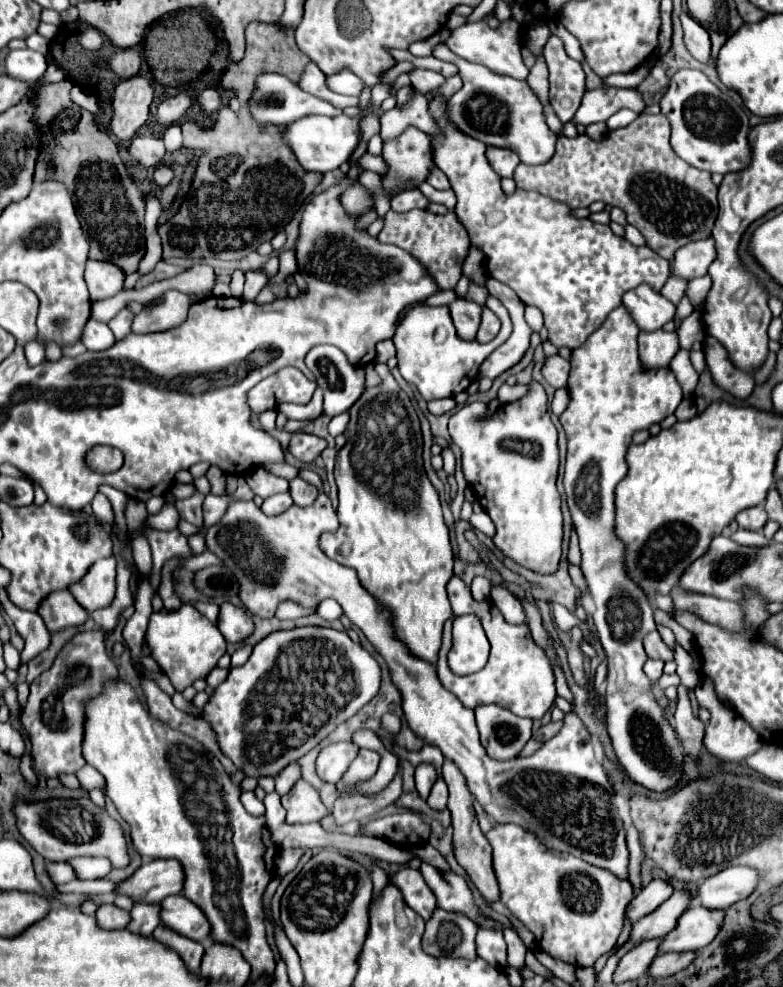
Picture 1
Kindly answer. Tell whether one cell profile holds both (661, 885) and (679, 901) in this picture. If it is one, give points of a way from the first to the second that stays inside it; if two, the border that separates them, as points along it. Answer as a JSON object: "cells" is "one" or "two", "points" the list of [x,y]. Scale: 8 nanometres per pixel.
{"cells":"two","points":[[632,923],[656,910],[665,900],[669,899],[669,896],[673,895],[674,891]]}

